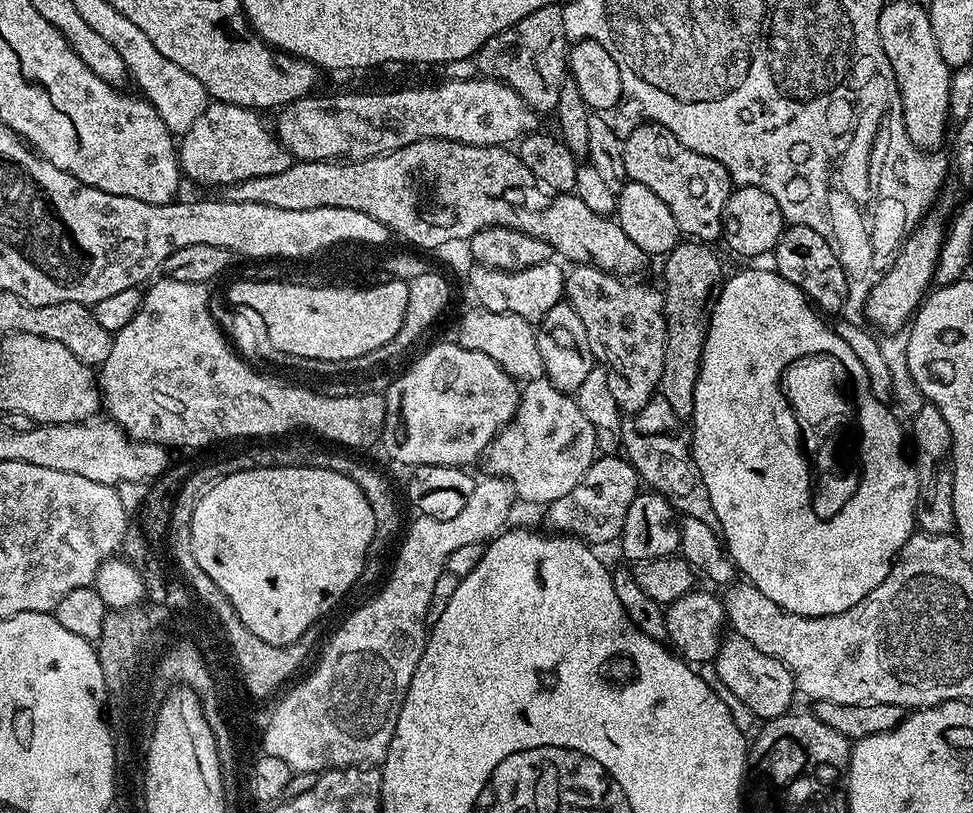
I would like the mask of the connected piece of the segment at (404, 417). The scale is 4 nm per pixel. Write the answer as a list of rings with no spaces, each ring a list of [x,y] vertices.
[[[458,342],[436,344],[428,348],[400,377],[393,379],[386,391],[386,419],[382,444],[388,447],[388,456],[400,464],[441,464],[467,469],[476,459],[487,453],[492,439],[502,431],[520,405],[520,388],[494,358],[466,350]]]

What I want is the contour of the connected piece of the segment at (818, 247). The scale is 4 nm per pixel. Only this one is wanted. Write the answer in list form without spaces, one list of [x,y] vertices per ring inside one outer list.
[[[788,224],[784,233],[778,238],[774,249],[776,256],[775,271],[779,272],[782,278],[786,278],[794,286],[804,291],[805,296],[817,309],[824,310],[827,304],[834,307],[845,307],[848,304],[848,279],[838,262],[836,252],[818,234],[818,230],[810,230],[810,226],[801,224]]]

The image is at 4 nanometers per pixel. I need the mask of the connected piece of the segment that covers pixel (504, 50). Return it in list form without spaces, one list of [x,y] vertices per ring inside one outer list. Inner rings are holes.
[[[559,3],[542,6],[534,14],[526,14],[514,26],[494,34],[474,57],[480,67],[479,75],[490,80],[501,80],[520,95],[537,114],[555,113],[562,86],[569,79],[568,49],[570,41],[564,29],[564,14]]]

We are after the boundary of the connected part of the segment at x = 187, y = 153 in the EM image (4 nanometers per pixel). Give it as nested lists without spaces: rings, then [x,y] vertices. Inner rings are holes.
[[[219,102],[209,103],[208,111],[203,112],[198,118],[198,122],[194,122],[194,126],[179,137],[178,159],[181,173],[187,179],[189,176],[196,184],[221,184],[221,186],[227,186],[237,184],[243,180],[278,174],[282,170],[286,170],[290,163],[288,151],[281,146],[277,133],[269,125],[268,129],[255,115],[259,116],[250,108]]]

